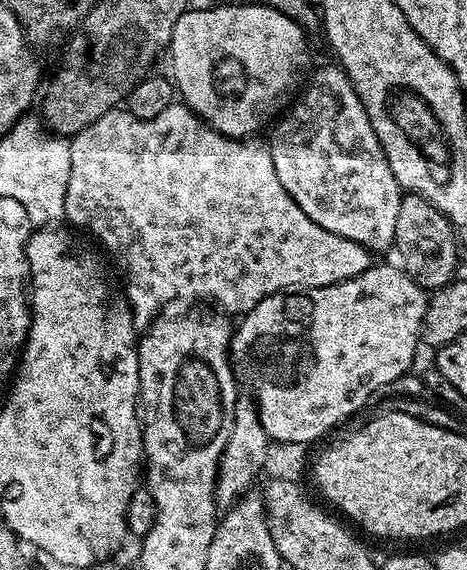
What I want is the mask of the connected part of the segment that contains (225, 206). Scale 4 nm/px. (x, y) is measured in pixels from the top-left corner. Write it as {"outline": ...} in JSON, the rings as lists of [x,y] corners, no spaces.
{"outline":[[[175,104],[165,109],[161,115],[155,116],[155,120],[139,120],[131,116],[128,109],[118,108],[107,112],[107,116],[99,116],[95,124],[87,124],[83,132],[73,135],[69,143],[71,176],[67,180],[64,221],[78,231],[86,230],[95,241],[101,242],[100,249],[106,255],[109,253],[113,257],[114,264],[121,269],[121,278],[125,281],[123,293],[129,302],[130,310],[133,311],[134,327],[148,327],[149,323],[164,311],[161,309],[176,298],[190,298],[193,302],[199,301],[200,298],[210,298],[217,305],[214,307],[220,308],[226,315],[244,316],[251,308],[255,308],[255,304],[259,304],[259,300],[269,298],[273,294],[318,290],[321,286],[351,280],[374,265],[374,255],[364,246],[360,246],[355,240],[335,236],[335,232],[327,232],[327,228],[319,228],[319,224],[312,222],[307,212],[303,212],[303,208],[299,208],[299,204],[291,200],[287,188],[283,188],[283,184],[279,184],[279,176],[275,176],[275,160],[271,160],[268,141],[260,142],[259,139],[257,136],[248,138],[223,136],[184,104]]]}

